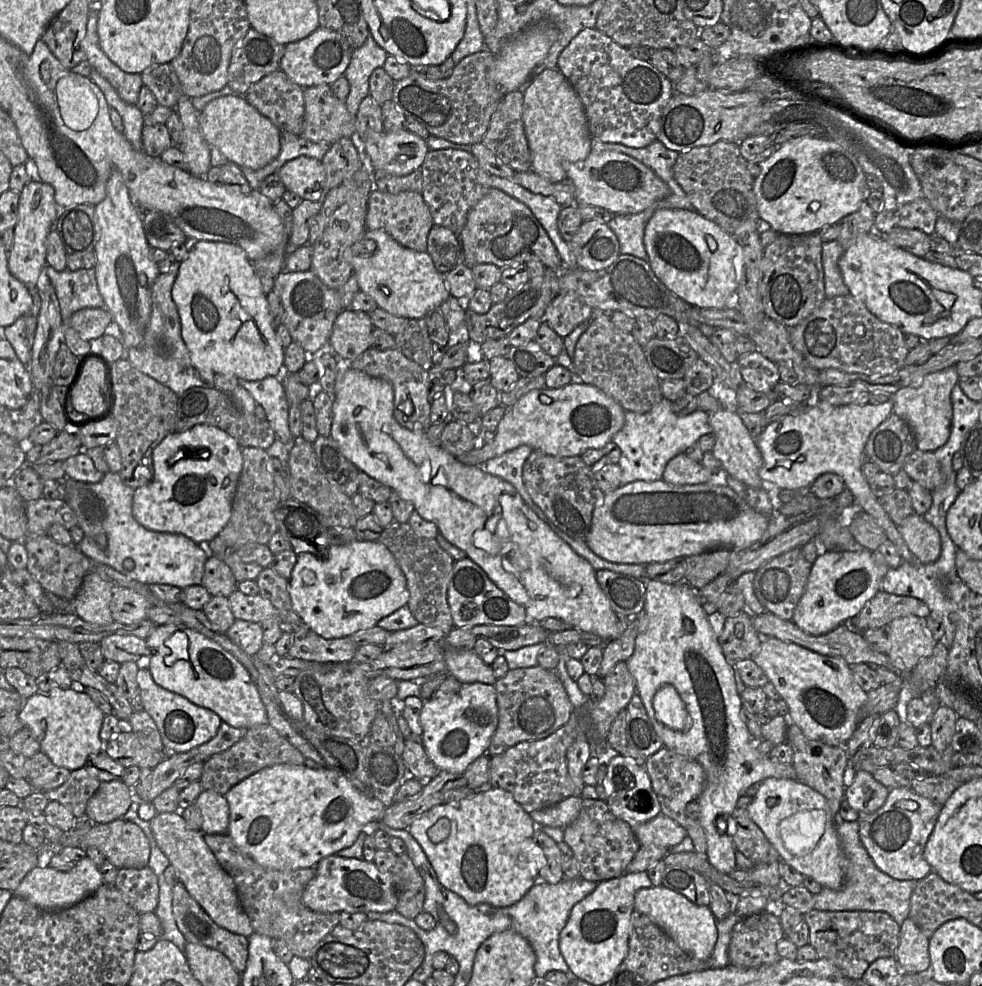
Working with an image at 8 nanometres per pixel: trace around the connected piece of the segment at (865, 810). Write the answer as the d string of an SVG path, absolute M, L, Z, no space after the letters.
M859 770L856 772L852 784L845 789L844 799L859 814L870 814L884 804L889 792L890 789L875 780L871 773Z

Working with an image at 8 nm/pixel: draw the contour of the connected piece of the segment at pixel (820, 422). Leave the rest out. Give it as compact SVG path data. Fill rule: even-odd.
M891 398L878 405L867 403L842 406L834 406L819 399L813 400L805 404L803 410L797 414L790 414L770 422L759 435L757 446L763 458L759 477L780 488L796 489L810 487L824 473L838 475L843 480L845 488L852 494L855 503L863 512L874 518L902 559L909 563L921 563L909 550L896 525L870 490L870 485L862 472L861 456L868 438L891 413L893 413Z

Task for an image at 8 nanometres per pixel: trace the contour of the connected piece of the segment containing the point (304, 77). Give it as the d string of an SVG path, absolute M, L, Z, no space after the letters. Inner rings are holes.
M319 27L308 37L285 45L279 70L303 88L323 84L331 85L338 78L344 76L353 51L341 35L332 30Z

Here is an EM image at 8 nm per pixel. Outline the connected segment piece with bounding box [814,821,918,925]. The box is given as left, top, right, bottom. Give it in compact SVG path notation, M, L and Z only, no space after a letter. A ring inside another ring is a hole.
M839 821L837 833L840 845L846 859L846 878L839 889L823 888L821 892L814 895L814 909L822 911L875 911L889 914L899 925L909 918L911 896L918 883L917 880L897 880L879 870L869 856L859 837L860 825L858 821Z

